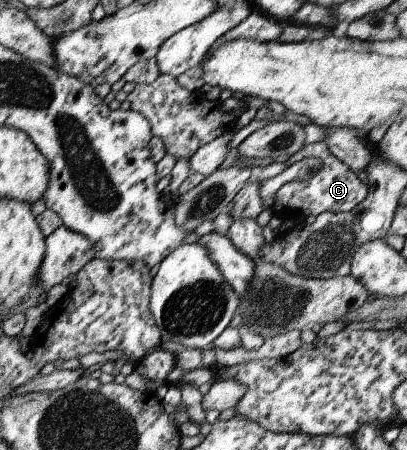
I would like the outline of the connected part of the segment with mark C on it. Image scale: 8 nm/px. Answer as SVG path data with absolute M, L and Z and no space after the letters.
M324 141L304 145L303 148L296 152L286 162L288 166L293 166L302 158L320 158L322 160L322 168L318 174L314 174L308 180L294 180L284 184L278 192L276 192L276 201L273 203L271 210L273 216L288 220L289 218L298 226L307 225L310 218L317 218L325 211L332 213L342 213L352 211L358 207L369 195L369 188L363 184L358 176L336 156L330 152L330 148Z

